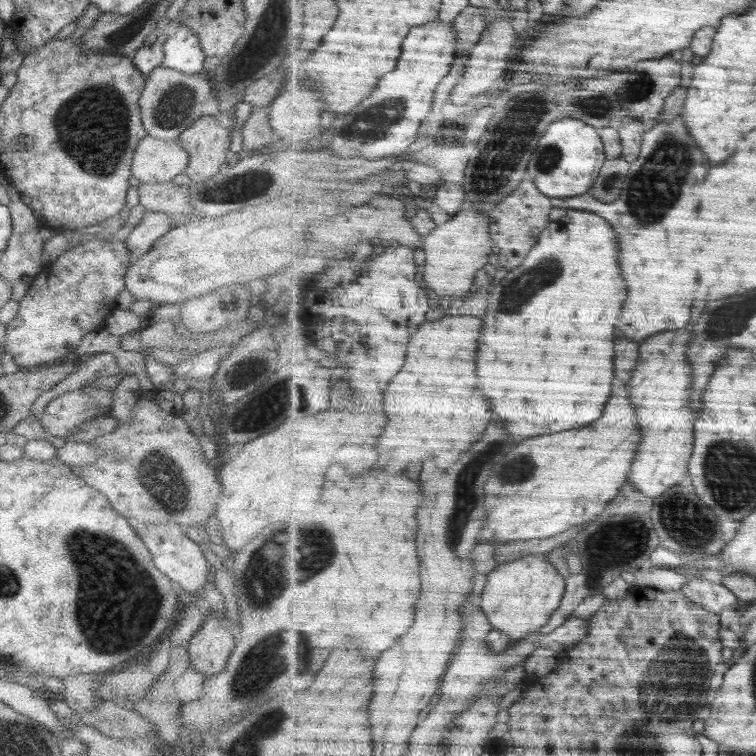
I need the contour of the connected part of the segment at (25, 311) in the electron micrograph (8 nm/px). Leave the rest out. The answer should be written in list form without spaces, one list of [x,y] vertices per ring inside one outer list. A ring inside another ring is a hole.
[[[89,240],[88,242],[73,246],[62,255],[56,257],[56,260],[52,261],[50,266],[45,266],[42,272],[30,280],[26,296],[19,301],[18,312],[16,312],[14,318],[7,324],[5,342],[2,344],[4,350],[12,356],[12,360],[21,369],[31,369],[40,365],[58,363],[66,354],[75,350],[86,334],[102,329],[105,318],[117,308],[116,298],[125,289],[125,274],[132,260],[130,250],[126,248],[126,244],[117,240],[102,240],[102,246],[100,246],[100,240],[96,240],[96,242]]]

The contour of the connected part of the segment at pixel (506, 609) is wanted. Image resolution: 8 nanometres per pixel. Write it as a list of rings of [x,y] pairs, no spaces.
[[[525,555],[504,563],[490,573],[482,595],[479,596],[484,612],[492,621],[493,629],[502,630],[514,641],[522,642],[549,624],[552,616],[562,606],[568,579],[543,555]]]

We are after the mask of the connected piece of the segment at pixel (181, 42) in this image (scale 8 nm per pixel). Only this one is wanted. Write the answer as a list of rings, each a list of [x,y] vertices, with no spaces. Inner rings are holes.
[[[180,24],[176,33],[162,44],[162,48],[164,67],[173,68],[184,74],[203,74],[207,56],[200,46],[198,36],[188,26]]]

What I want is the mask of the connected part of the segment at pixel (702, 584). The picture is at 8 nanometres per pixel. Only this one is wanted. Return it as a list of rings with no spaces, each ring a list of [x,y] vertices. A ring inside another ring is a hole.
[[[692,577],[682,591],[686,593],[686,597],[720,616],[725,610],[736,610],[741,606],[739,596],[723,583],[716,584],[707,579]]]

